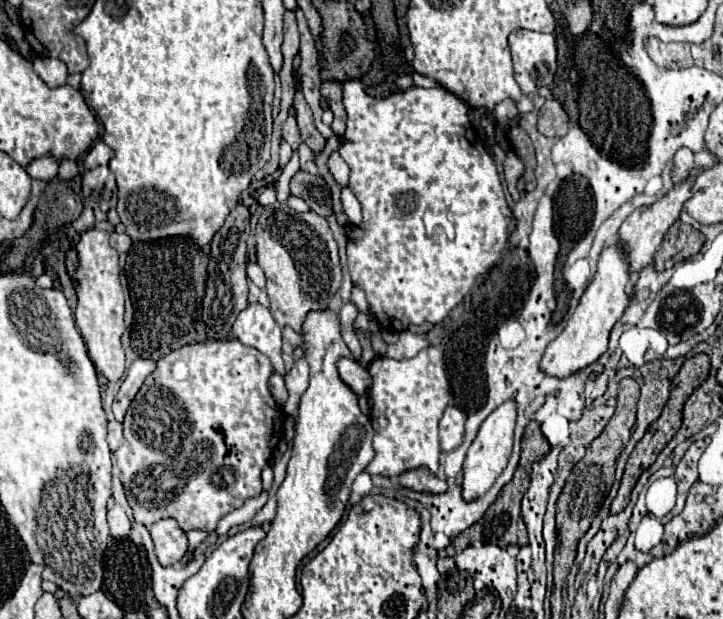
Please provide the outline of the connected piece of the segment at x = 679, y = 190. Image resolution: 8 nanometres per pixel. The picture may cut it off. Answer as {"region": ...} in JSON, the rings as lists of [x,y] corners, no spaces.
{"region":[[[690,173],[682,183],[676,183],[662,199],[658,199],[656,203],[652,205],[646,205],[646,207],[638,207],[632,215],[628,215],[628,219],[622,223],[620,231],[618,231],[618,237],[620,241],[624,243],[626,251],[628,251],[628,263],[630,263],[630,271],[640,271],[644,269],[652,259],[654,259],[654,253],[656,249],[660,247],[666,231],[670,229],[670,225],[678,219],[684,203],[690,199],[692,195],[692,185],[694,185],[694,179],[696,179],[696,173]]]}

